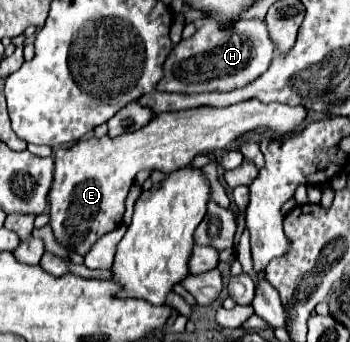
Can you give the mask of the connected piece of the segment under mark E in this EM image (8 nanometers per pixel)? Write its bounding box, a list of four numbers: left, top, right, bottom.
[49,99,307,255]

